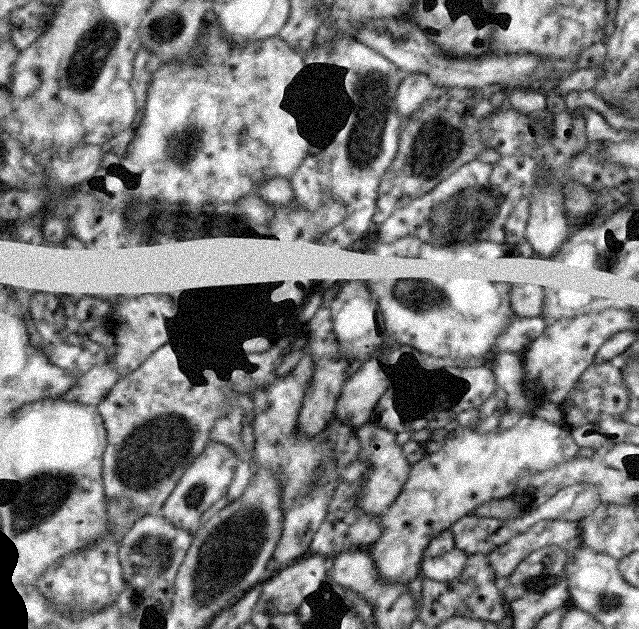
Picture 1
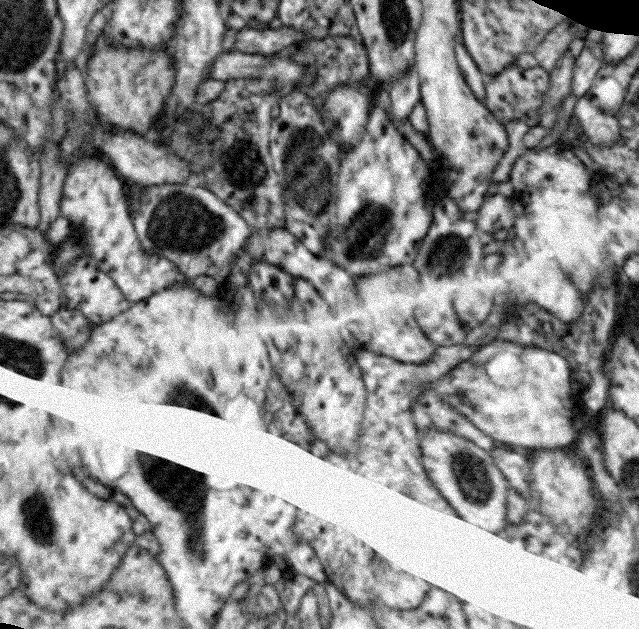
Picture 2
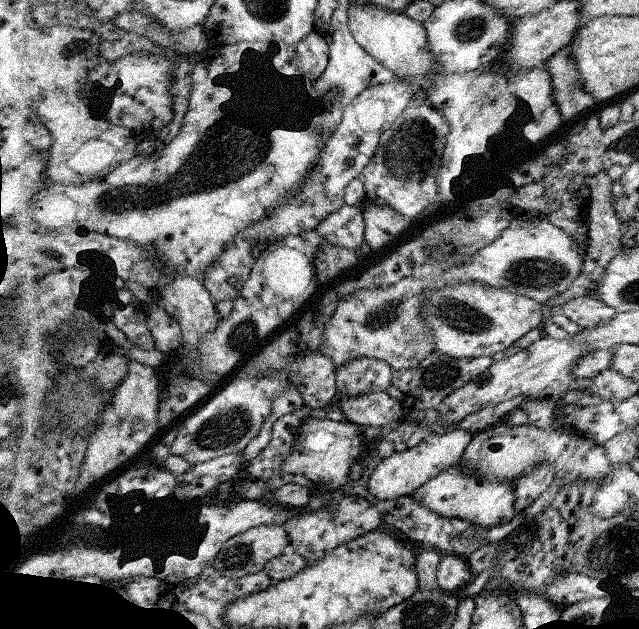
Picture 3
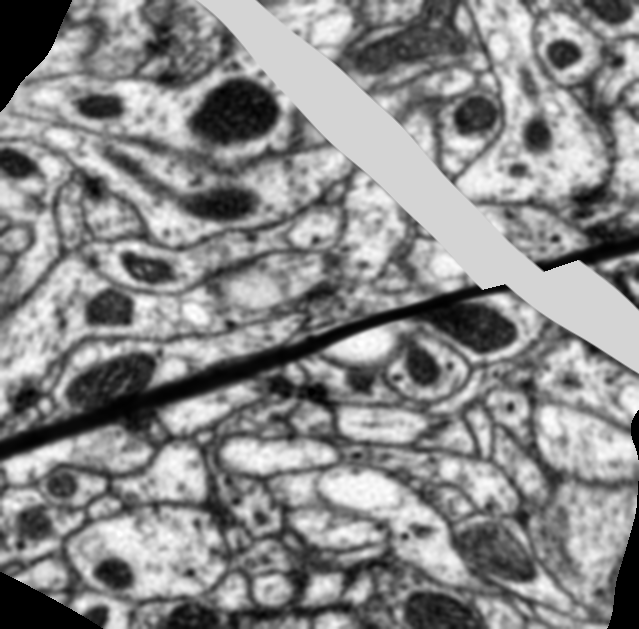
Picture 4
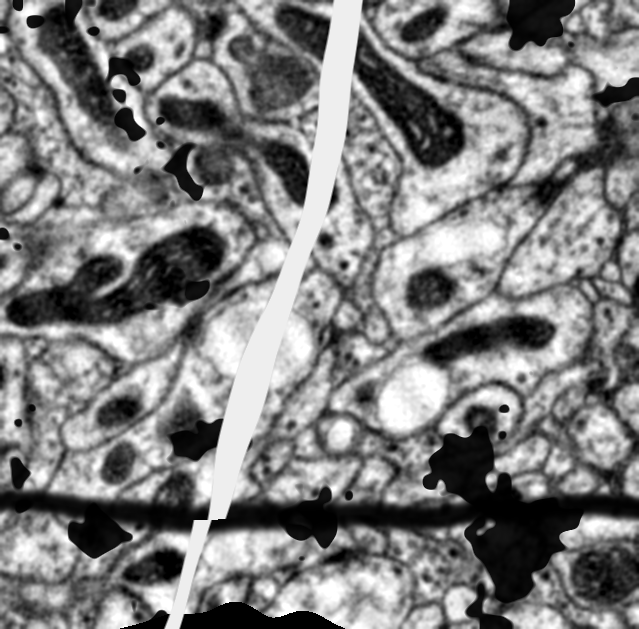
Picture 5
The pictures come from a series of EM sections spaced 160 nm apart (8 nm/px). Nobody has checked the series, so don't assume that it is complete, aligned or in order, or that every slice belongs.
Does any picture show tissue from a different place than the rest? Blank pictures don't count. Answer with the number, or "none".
none

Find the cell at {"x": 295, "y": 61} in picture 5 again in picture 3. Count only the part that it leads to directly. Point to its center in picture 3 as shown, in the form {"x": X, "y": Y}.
{"x": 351, "y": 67}

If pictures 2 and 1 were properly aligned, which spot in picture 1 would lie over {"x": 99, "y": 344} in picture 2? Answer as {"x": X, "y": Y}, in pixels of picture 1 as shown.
{"x": 247, "y": 42}

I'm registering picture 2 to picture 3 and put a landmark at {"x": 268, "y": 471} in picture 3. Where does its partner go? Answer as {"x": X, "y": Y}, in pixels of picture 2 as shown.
{"x": 541, "y": 432}

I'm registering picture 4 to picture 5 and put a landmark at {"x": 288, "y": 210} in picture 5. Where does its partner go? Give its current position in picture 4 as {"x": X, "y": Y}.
{"x": 357, "y": 188}

